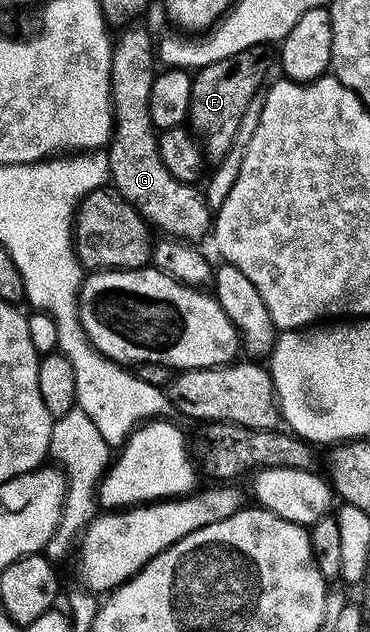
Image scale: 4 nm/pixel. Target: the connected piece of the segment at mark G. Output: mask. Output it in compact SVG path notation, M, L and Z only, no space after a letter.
M137 18L125 25L115 37L112 48L113 60L110 67L110 99L114 114L114 128L111 132L110 142L106 147L107 158L110 166L109 183L113 191L118 192L127 200L133 208L138 209L146 223L158 228L167 237L187 242L202 242L207 239L212 228L212 209L206 201L206 193L197 183L185 184L172 174L168 174L168 166L164 166L160 158L158 148L157 129L148 114L148 98L151 96L151 86L154 81L156 70L156 46L154 38L151 38L144 20Z

